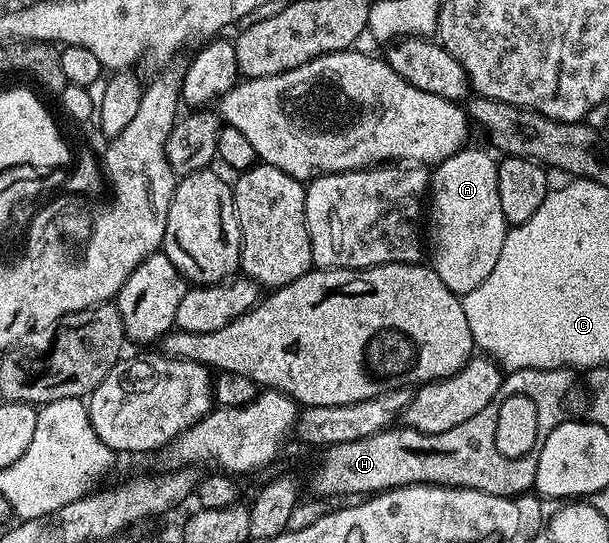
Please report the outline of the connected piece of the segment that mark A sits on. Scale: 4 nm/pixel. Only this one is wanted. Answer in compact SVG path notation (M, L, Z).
M462 149L448 159L442 160L429 175L429 206L425 211L425 247L429 252L429 265L449 285L449 289L462 297L468 295L497 265L497 257L501 254L501 245L505 245L505 237L509 224L505 221L505 213L501 213L501 197L497 194L498 162L490 159L483 151Z

